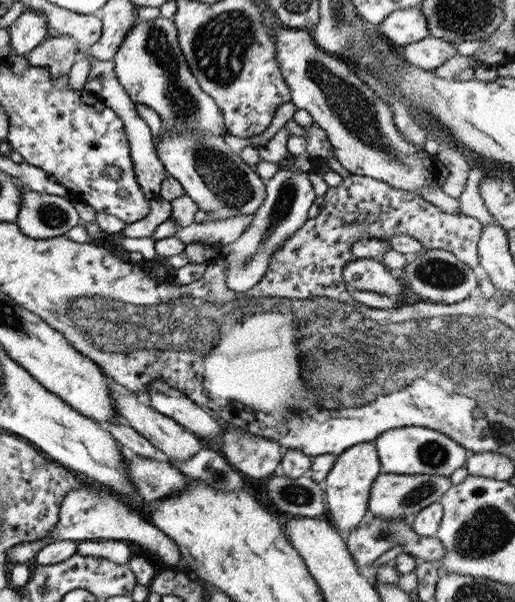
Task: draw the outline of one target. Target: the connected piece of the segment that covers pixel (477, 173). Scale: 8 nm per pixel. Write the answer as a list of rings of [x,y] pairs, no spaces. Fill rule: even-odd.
[[[471,163],[464,190],[456,200],[459,202],[459,214],[475,218],[479,224],[487,226],[487,224],[496,224],[496,222],[487,212],[478,194],[479,181],[483,176],[485,176],[485,171],[481,166]]]

